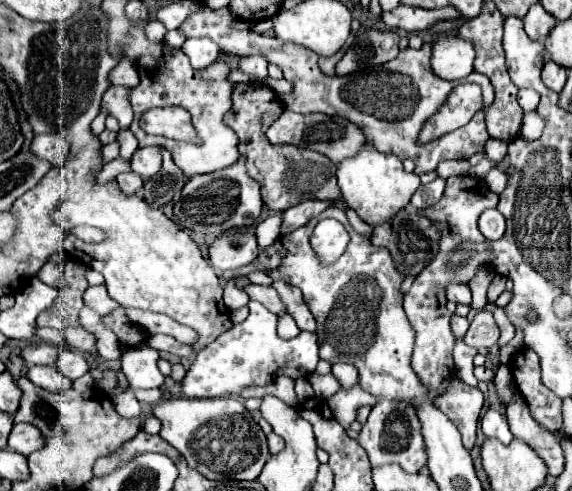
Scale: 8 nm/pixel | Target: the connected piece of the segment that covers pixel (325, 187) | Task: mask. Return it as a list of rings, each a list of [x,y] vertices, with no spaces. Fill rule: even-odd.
[[[234,83],[232,85],[232,107],[224,115],[224,125],[228,125],[240,139],[240,155],[246,157],[248,175],[260,183],[262,187],[262,201],[272,211],[286,211],[306,199],[332,199],[340,197],[340,189],[336,185],[336,169],[338,165],[332,163],[326,155],[304,149],[284,145],[272,145],[264,131],[262,131],[262,115],[270,113],[280,117],[284,111],[282,103],[278,101],[276,93],[262,85],[262,83]]]

